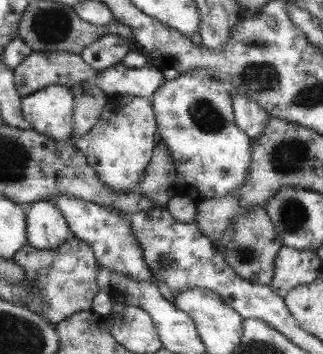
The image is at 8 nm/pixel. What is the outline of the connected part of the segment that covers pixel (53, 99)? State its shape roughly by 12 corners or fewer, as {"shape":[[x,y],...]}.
{"shape":[[70,87],[23,97],[21,110],[38,133],[74,137]]}

